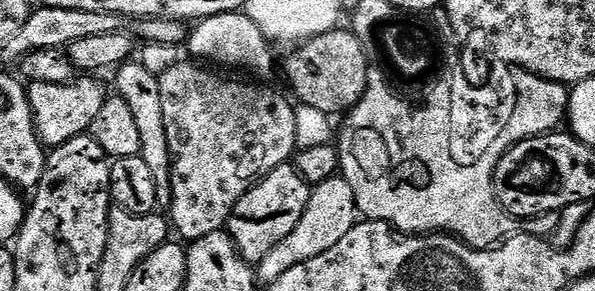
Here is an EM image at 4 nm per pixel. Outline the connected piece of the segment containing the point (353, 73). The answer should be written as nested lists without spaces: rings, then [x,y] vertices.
[[[337,28],[303,43],[284,62],[284,74],[296,93],[295,101],[329,116],[347,115],[368,90],[370,54],[351,29]]]

